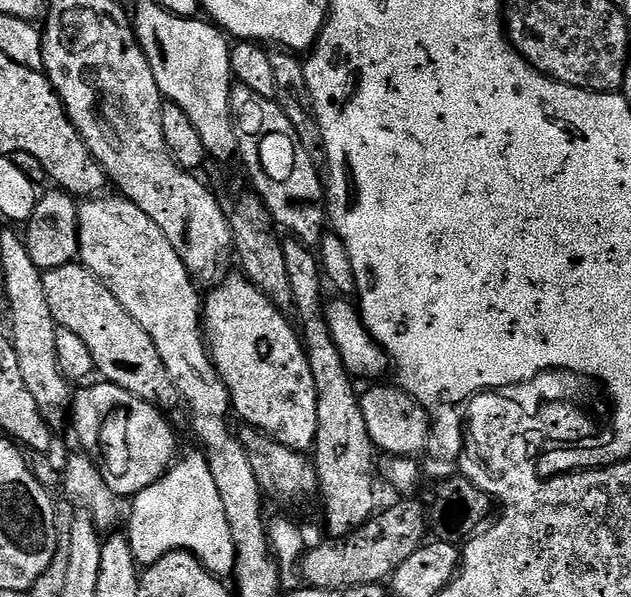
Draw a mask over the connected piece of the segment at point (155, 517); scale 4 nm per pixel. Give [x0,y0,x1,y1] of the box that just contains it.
[126,450,236,578]

